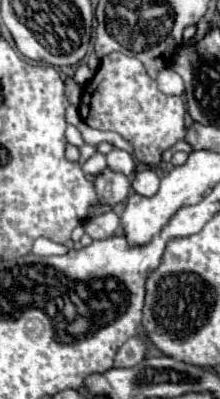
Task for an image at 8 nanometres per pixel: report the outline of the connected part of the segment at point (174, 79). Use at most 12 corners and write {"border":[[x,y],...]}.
{"border":[[164,67],[158,87],[166,95],[182,95],[182,77]]}

